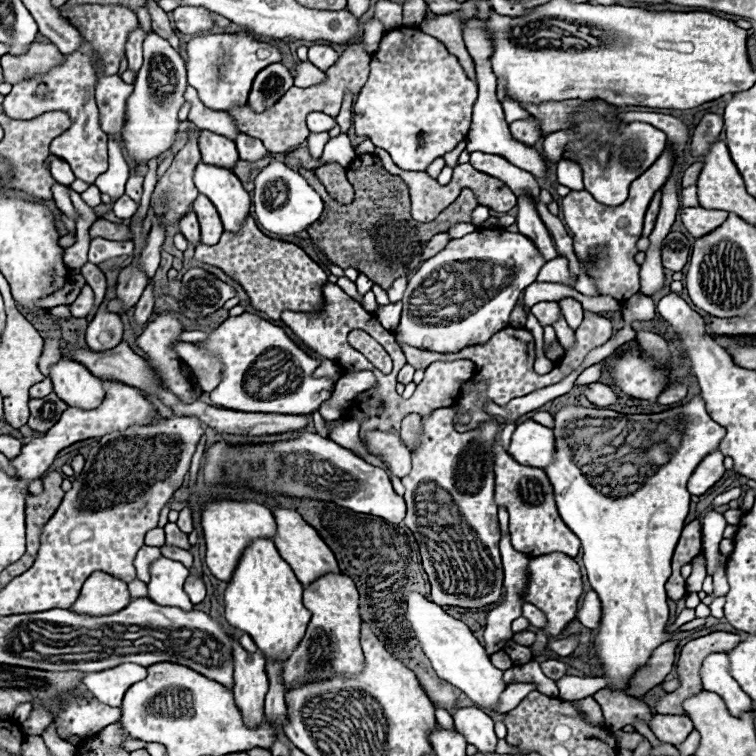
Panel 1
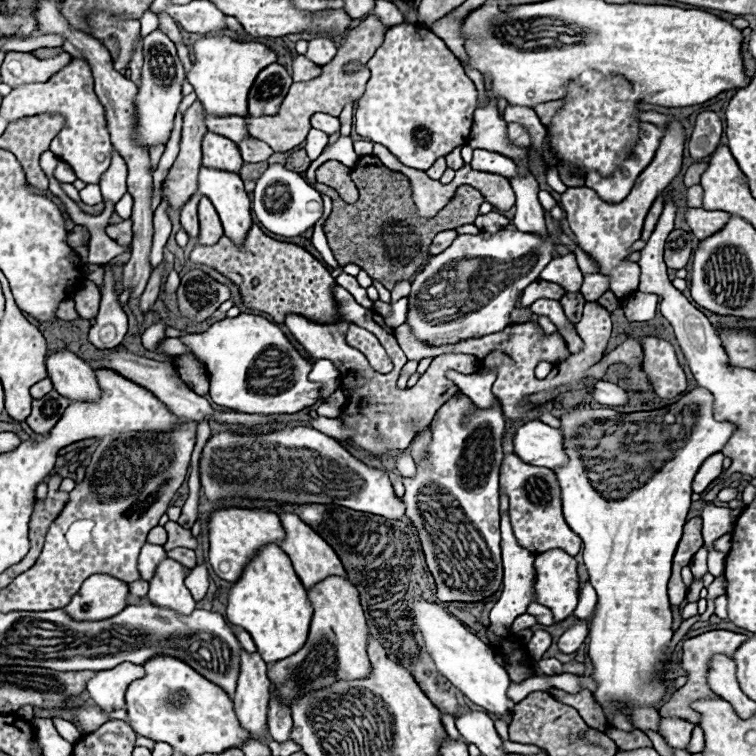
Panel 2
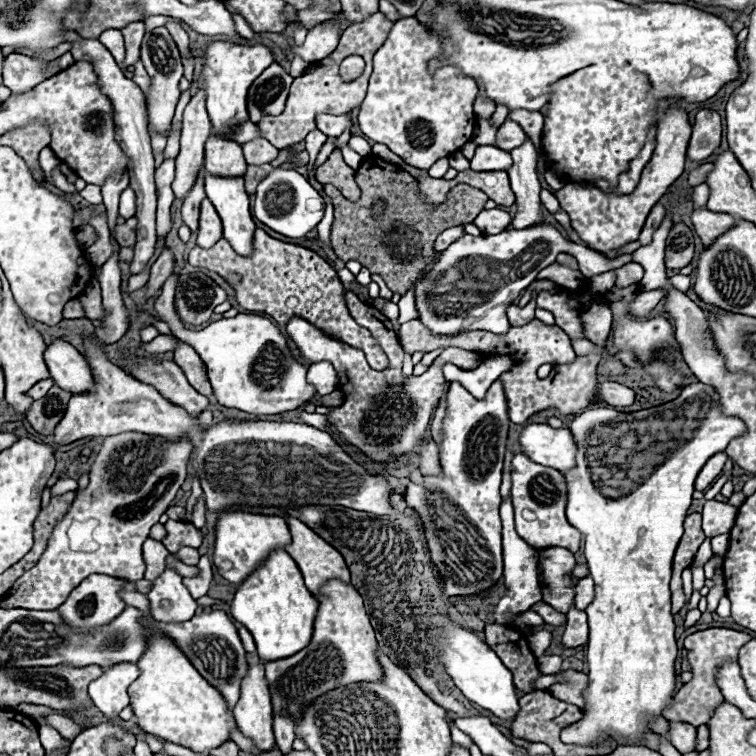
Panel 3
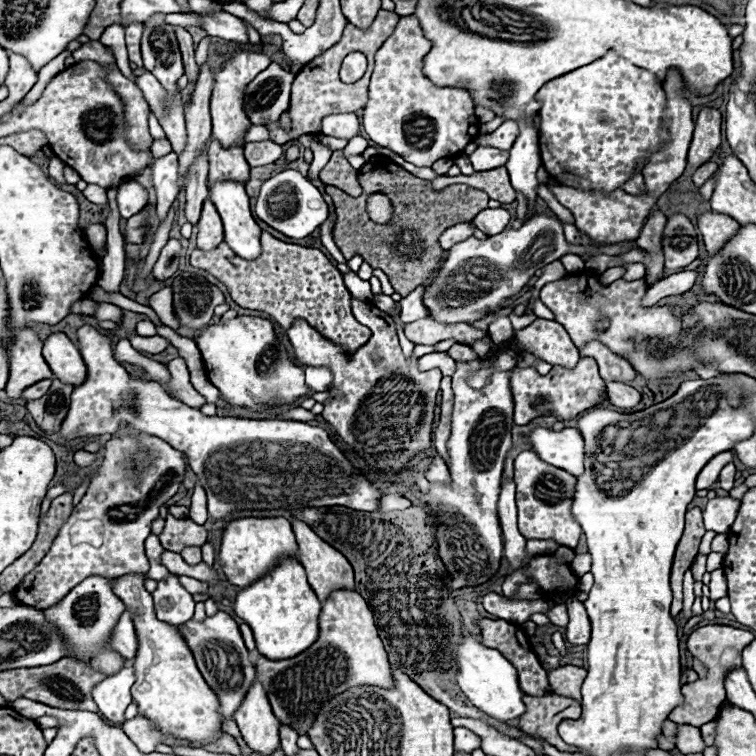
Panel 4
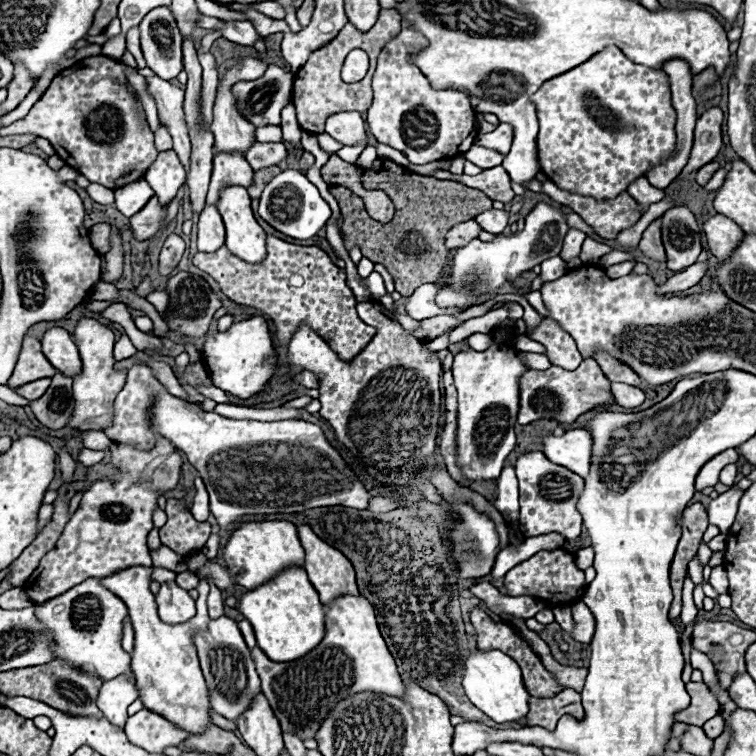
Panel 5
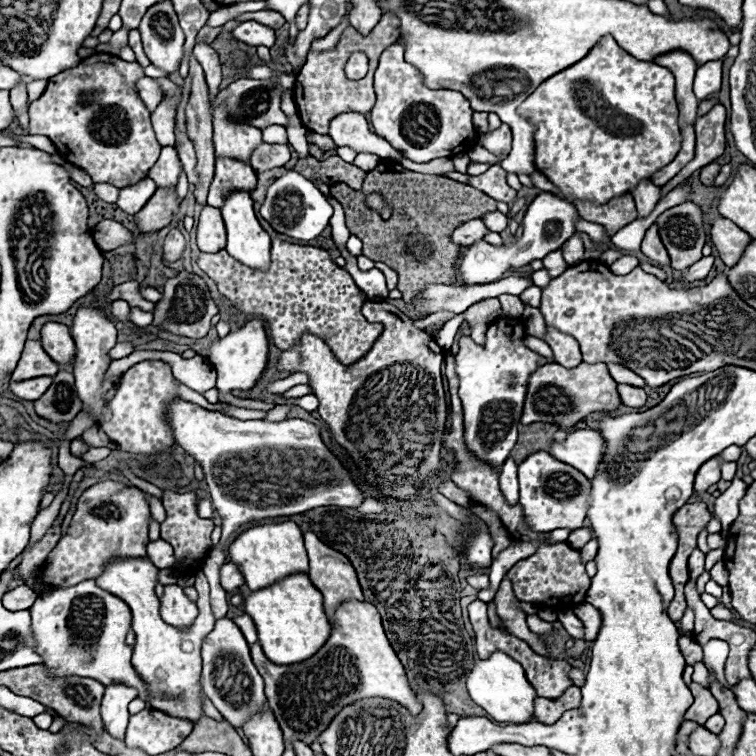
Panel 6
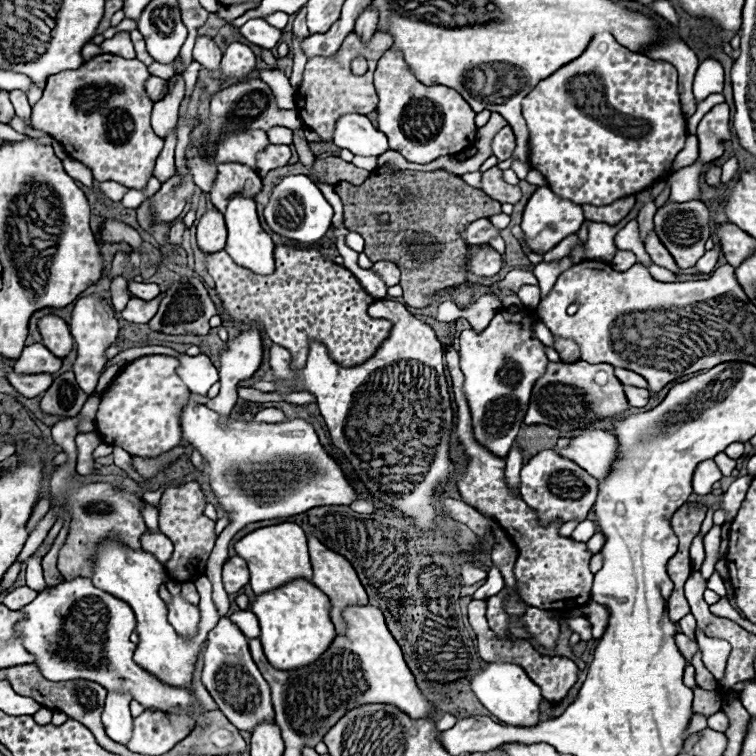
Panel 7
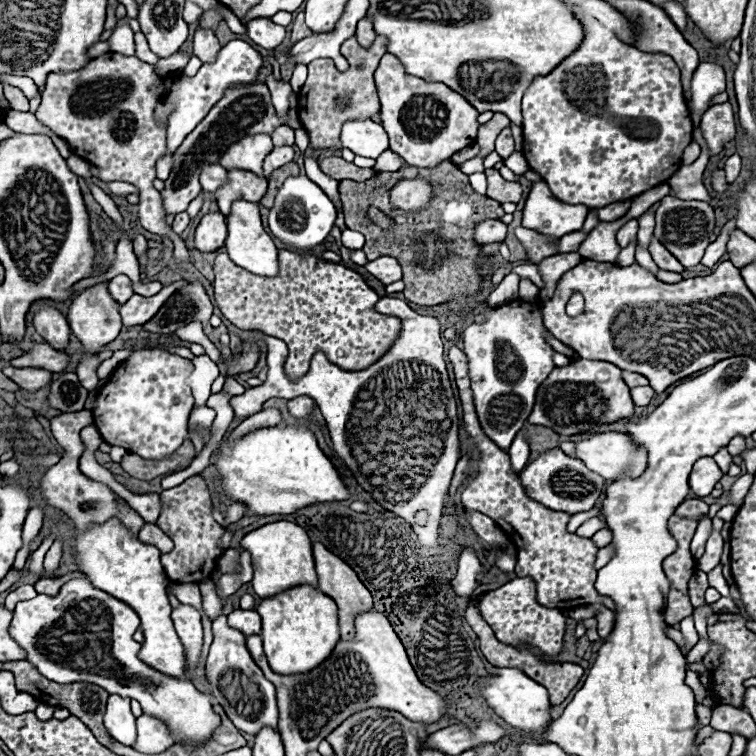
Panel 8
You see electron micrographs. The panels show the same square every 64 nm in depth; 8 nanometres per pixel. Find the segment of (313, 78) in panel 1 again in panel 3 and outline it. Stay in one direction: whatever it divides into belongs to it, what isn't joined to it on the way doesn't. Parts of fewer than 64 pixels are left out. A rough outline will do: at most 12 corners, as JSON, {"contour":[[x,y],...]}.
{"contour":[[302,58],[292,60],[290,74],[300,78],[312,72],[312,64]]}

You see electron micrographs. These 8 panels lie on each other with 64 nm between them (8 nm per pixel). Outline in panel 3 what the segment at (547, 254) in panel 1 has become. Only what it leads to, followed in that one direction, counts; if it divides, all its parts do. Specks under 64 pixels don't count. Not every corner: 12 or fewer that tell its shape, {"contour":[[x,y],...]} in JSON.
{"contour":[[530,140],[512,152],[508,172],[518,212],[514,229],[544,222],[536,148]]}

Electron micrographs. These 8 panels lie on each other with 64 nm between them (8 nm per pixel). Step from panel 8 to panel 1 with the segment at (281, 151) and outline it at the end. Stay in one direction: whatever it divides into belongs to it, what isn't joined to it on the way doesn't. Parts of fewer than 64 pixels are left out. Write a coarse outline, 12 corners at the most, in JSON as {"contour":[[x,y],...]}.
{"contour":[[236,136],[240,158],[250,162],[268,152],[260,140]]}

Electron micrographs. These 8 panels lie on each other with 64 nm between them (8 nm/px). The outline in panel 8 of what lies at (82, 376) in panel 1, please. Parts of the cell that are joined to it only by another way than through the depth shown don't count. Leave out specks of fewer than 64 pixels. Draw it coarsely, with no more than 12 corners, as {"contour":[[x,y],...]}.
{"contour":[[56,308],[34,316],[36,332],[54,350],[66,350],[70,326]]}

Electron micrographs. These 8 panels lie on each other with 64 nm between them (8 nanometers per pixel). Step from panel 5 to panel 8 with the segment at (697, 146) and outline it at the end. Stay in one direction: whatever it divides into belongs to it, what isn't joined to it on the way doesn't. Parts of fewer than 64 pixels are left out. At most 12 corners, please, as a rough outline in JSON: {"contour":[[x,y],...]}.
{"contour":[[728,102],[710,106],[700,130],[710,156],[734,140],[736,122]]}

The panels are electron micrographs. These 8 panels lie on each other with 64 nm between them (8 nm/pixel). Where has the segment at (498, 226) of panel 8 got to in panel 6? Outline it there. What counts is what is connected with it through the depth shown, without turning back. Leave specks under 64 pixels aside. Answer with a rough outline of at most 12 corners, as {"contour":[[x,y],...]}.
{"contour":[[480,218],[470,220],[452,238],[458,246],[482,240],[488,228]]}

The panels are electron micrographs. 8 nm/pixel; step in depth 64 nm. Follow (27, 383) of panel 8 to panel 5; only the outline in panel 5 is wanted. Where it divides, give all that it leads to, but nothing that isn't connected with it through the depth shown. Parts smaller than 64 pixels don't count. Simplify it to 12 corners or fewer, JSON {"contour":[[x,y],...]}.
{"contour":[[50,380],[30,382],[16,392],[26,400],[36,400],[46,392]]}

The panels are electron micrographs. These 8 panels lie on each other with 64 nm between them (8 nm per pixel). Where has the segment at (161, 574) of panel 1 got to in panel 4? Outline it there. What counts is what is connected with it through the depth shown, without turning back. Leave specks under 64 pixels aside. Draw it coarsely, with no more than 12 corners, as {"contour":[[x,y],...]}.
{"contour":[[176,574],[152,592],[156,618],[184,624],[194,616],[192,594]]}

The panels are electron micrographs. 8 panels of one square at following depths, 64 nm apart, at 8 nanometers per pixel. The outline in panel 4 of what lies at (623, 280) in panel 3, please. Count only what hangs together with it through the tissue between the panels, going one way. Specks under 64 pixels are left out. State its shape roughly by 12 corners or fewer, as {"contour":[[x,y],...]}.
{"contour":[[640,263],[626,264],[622,278],[628,282],[642,278],[645,266]]}

